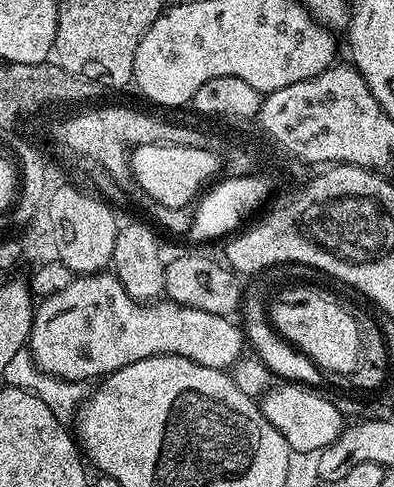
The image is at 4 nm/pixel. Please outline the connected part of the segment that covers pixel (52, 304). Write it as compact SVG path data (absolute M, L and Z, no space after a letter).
M104 271L72 276L71 282L64 290L49 294L36 304L29 348L35 366L42 373L80 383L88 383L87 381L91 380L94 382L109 373L116 373L121 367L162 353L172 353L201 363L205 367L227 371L245 353L244 330L240 326L238 329L233 322L231 317L209 315L209 311L197 311L193 307L179 305L170 299L155 299L147 304L140 303L129 295L129 291L125 291L125 287L121 287L114 272Z

